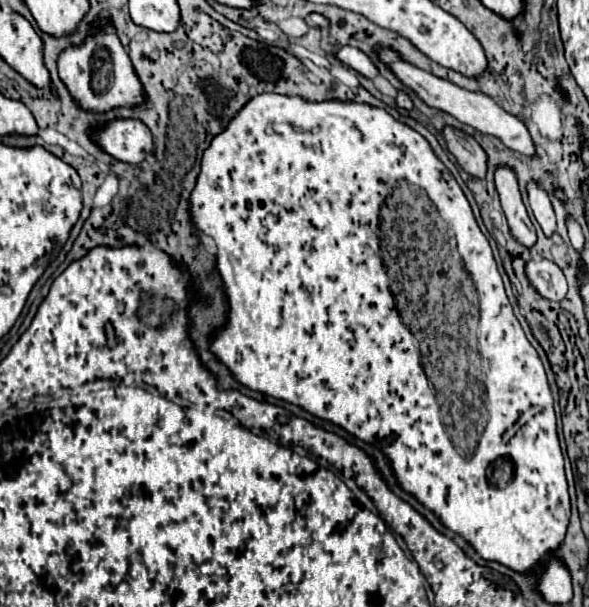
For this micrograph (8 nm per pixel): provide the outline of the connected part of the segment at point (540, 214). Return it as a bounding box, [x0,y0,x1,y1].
[526,181,556,235]

